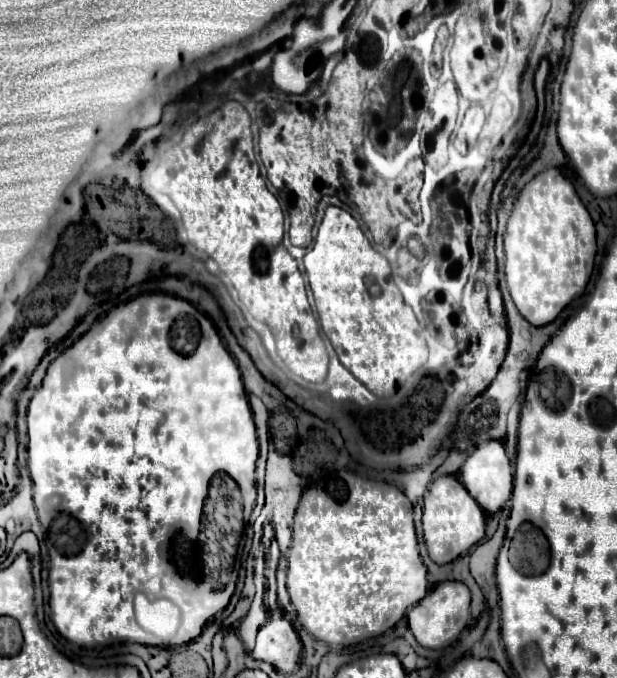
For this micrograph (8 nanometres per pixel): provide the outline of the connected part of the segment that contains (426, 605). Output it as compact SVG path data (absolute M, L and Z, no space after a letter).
M445 581L445 583L439 583L433 591L429 591L425 599L421 599L407 613L409 629L413 631L417 643L427 649L445 649L453 641L457 641L459 633L467 627L467 621L469 621L469 601L471 601L471 593L467 585L459 581Z

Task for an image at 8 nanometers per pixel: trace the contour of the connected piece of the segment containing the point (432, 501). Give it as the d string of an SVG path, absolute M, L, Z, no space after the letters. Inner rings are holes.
M437 477L429 491L425 493L423 503L423 535L429 557L439 563L451 563L459 555L465 555L477 541L485 537L485 513L477 501L465 491L465 487L453 477Z

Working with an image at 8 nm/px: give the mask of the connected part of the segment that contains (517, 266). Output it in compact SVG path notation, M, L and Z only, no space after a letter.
M559 169L539 173L523 187L503 239L507 285L517 309L535 327L555 321L559 313L585 291L597 253L593 219Z

